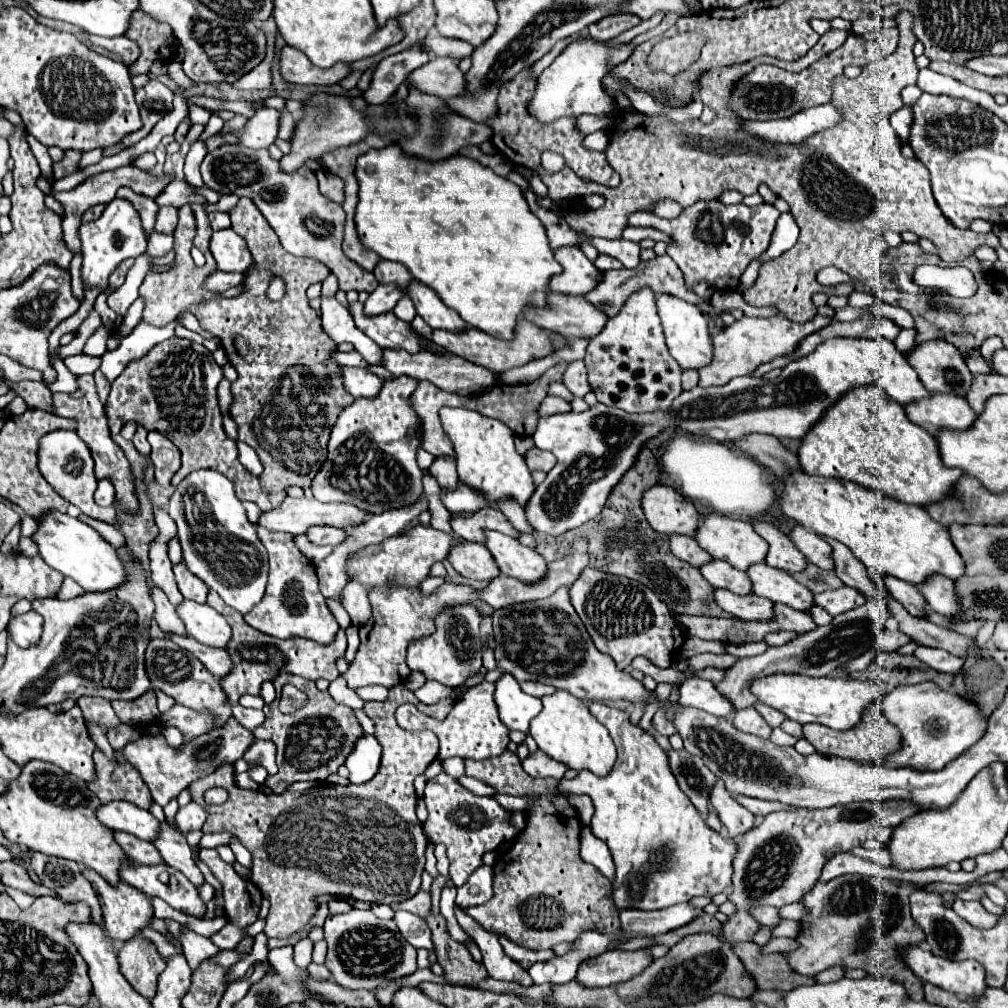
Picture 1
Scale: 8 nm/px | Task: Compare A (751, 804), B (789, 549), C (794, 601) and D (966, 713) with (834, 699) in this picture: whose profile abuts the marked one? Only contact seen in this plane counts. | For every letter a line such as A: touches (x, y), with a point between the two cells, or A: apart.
A: apart
B: apart
C: apart
D: touches (885, 695)

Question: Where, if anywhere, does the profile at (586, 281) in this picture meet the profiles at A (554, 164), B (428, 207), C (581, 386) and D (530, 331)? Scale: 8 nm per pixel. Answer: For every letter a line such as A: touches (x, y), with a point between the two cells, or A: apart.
A: apart
B: touches (556, 274)
C: apart
D: apart

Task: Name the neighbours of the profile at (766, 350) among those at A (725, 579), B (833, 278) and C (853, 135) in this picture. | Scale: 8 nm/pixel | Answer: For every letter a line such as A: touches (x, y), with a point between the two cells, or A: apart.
A: apart
B: apart
C: touches (797, 322)

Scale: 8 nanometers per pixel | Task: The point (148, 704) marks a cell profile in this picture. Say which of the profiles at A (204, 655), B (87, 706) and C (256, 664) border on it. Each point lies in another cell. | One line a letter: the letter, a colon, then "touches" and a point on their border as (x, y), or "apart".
A: apart
B: touches (114, 712)
C: apart

